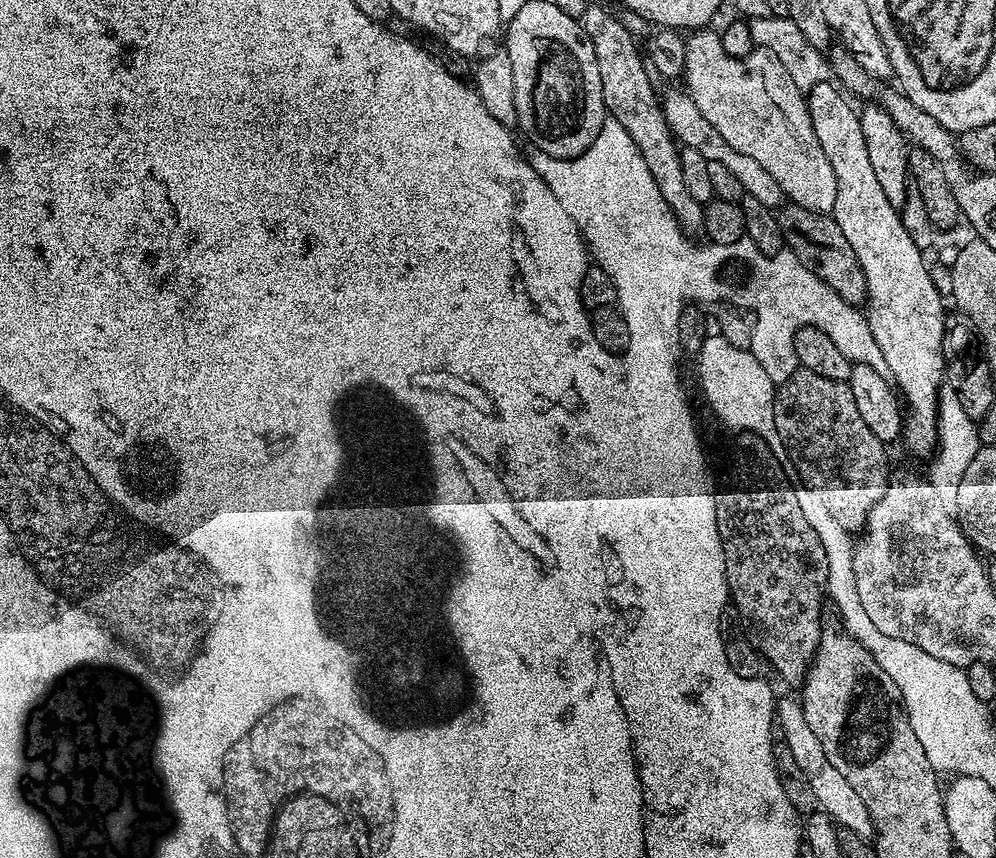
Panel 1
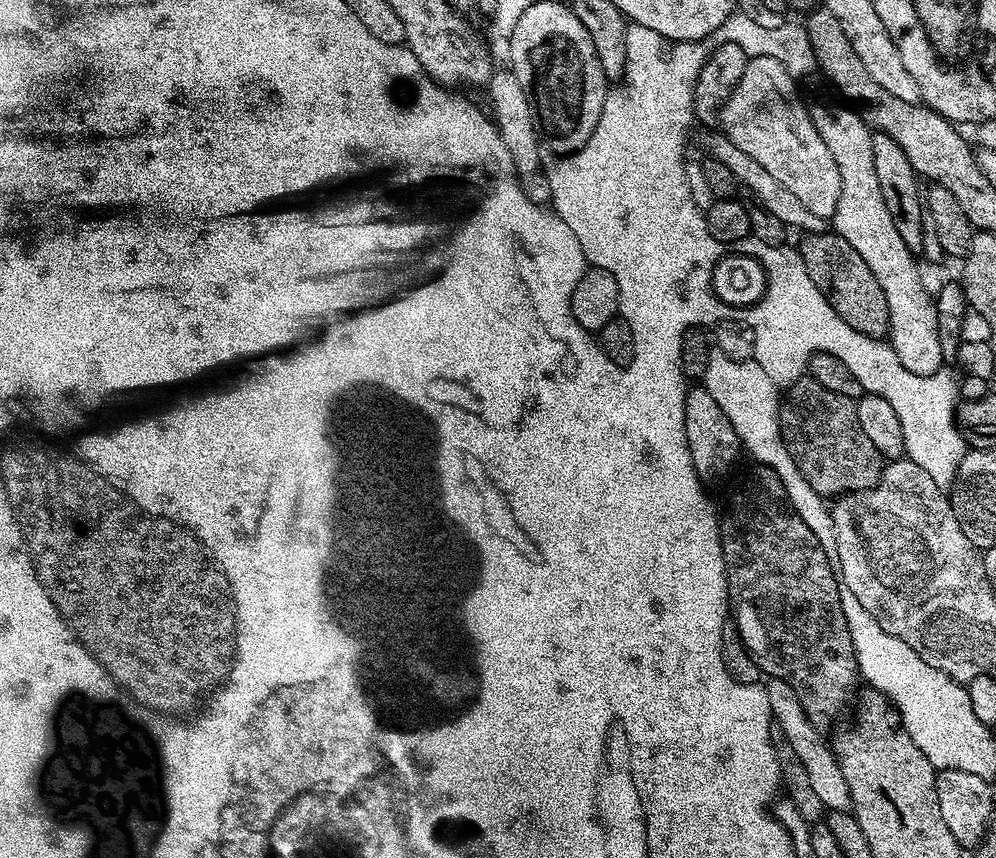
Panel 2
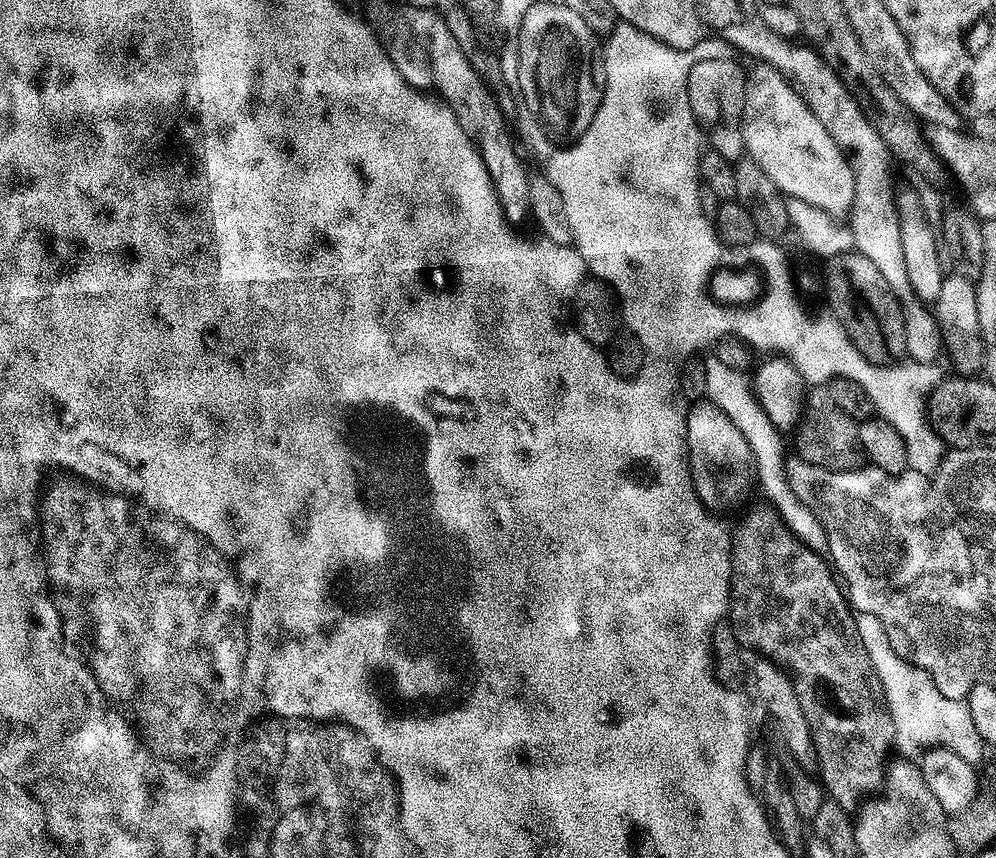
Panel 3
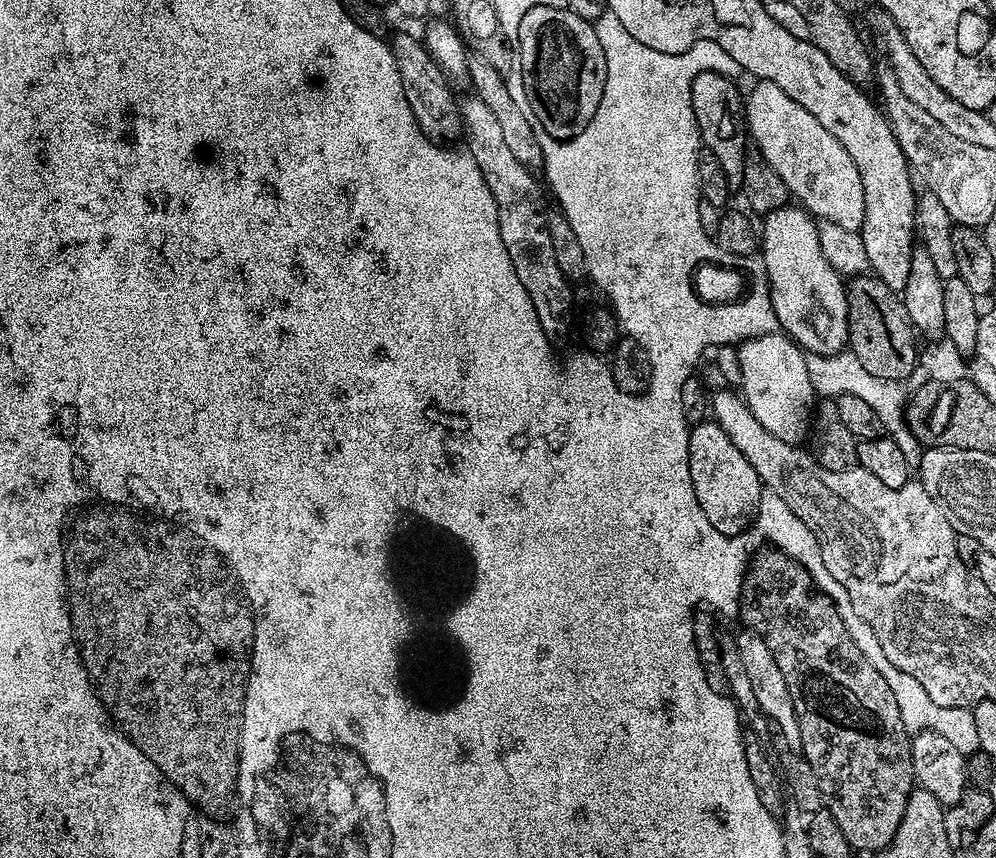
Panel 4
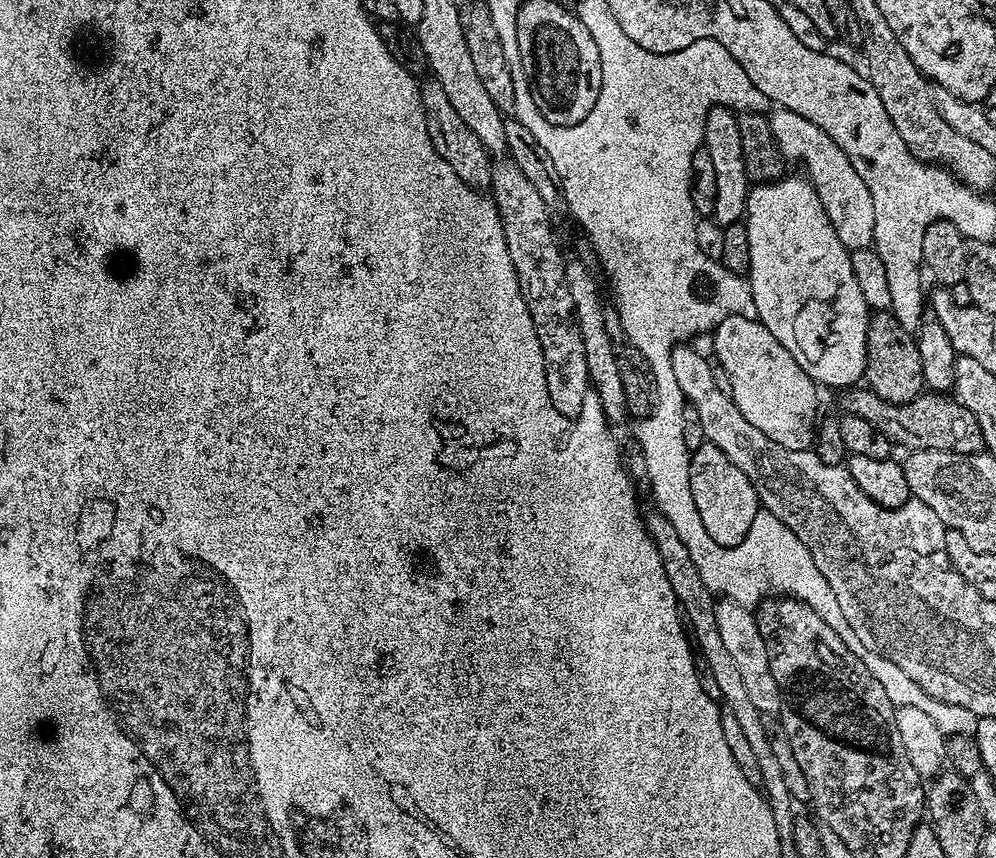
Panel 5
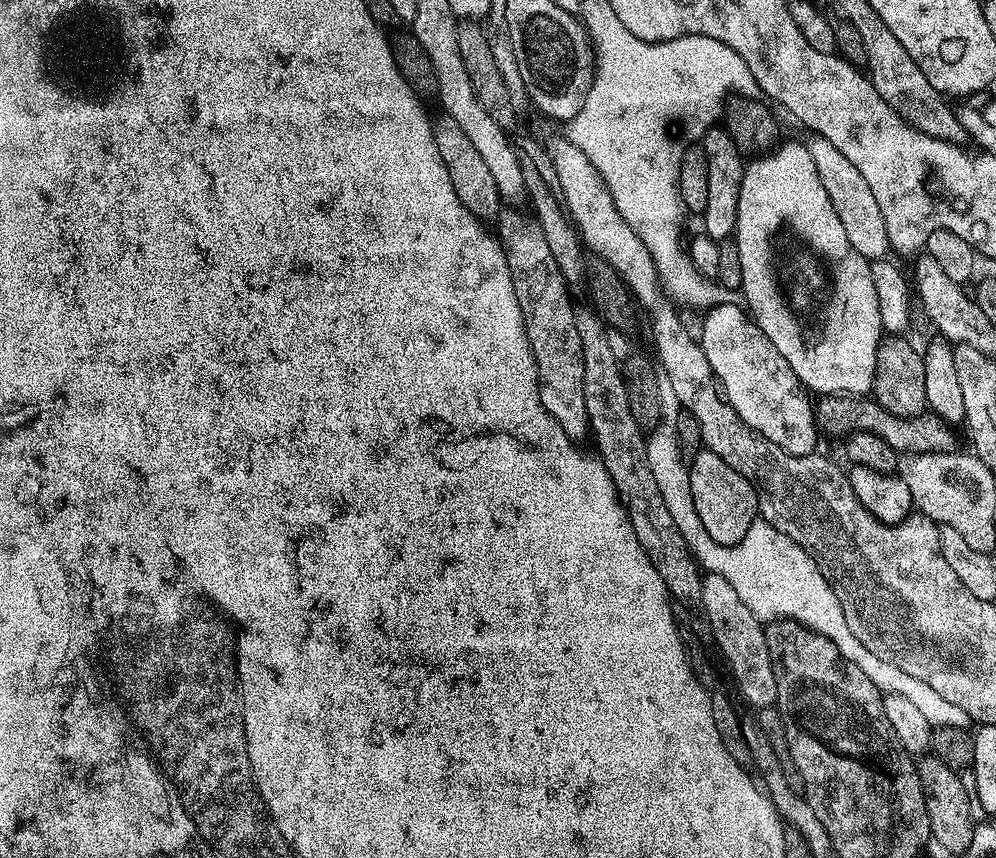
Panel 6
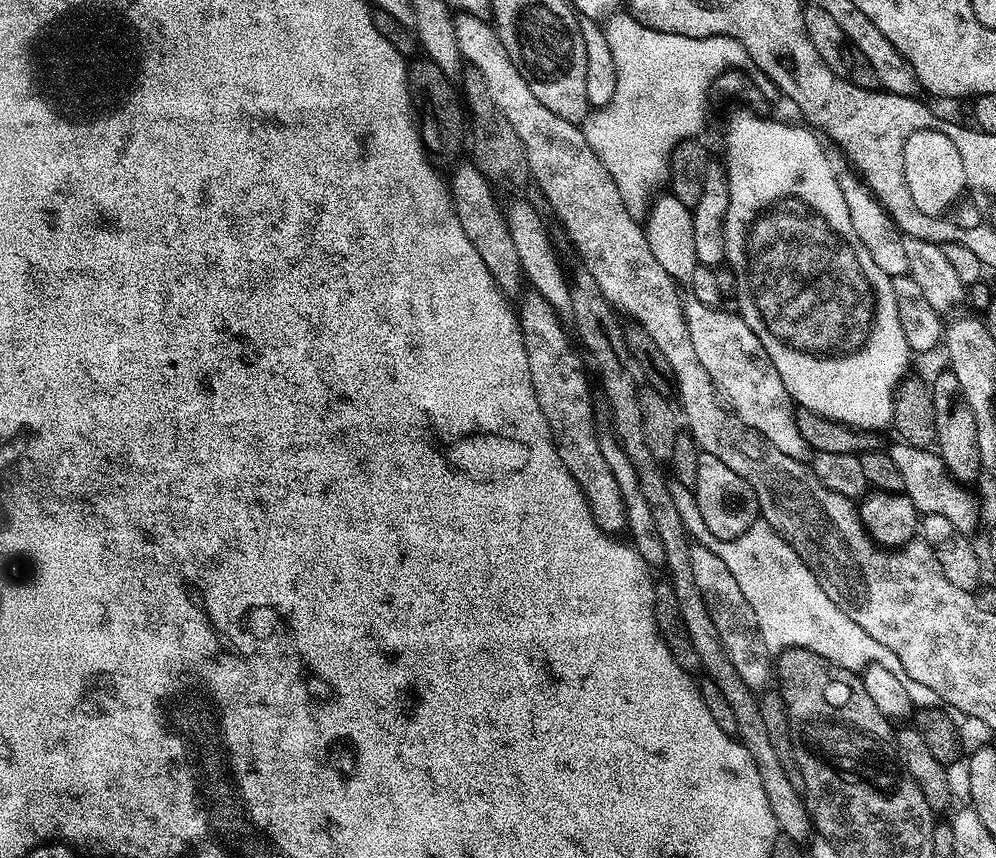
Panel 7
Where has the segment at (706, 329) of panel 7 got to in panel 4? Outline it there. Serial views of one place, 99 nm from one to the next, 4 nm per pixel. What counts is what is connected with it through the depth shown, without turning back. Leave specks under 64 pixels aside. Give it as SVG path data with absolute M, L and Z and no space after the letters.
M780 330L765 336L753 336L743 341L738 349L742 372L738 388L750 414L754 414L762 430L774 434L774 438L782 438L782 442L787 444L803 445L809 435L814 405L818 400L810 382L809 357L804 349Z

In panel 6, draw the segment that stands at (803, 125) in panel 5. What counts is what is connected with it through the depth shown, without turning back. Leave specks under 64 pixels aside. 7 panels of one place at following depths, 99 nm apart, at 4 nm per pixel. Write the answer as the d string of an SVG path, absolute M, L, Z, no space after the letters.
M816 138L811 141L814 166L818 166L818 174L822 186L826 186L826 194L830 194L834 210L842 218L842 226L846 230L846 238L850 238L850 246L858 250L869 260L882 260L889 255L890 245L886 232L886 222L882 222L882 210L878 210L878 198L870 190L866 178L858 174L858 166L841 154L830 142Z

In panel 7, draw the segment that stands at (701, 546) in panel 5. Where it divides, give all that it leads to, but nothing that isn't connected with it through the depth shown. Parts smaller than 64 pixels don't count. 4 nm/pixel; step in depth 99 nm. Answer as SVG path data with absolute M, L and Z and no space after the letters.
M680 484L671 491L685 533L695 543L712 550L729 567L742 594L746 594L746 602L750 602L750 610L754 610L754 618L758 618L762 638L768 641L773 653L779 654L785 648L805 648L826 658L833 666L857 674L863 673L865 668L882 666L889 674L904 680L906 694L910 694L916 708L937 707L934 690L930 690L930 686L922 686L922 682L914 682L914 678L902 670L902 662L898 662L895 654L874 642L874 638L870 638L858 622L851 620L842 609L834 606L834 602L830 602L830 598L826 598L826 590L822 590L810 566L802 562L796 551L765 520L757 519L750 530L736 540L718 540L707 529L699 513L695 491Z

